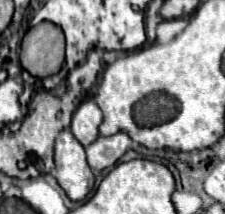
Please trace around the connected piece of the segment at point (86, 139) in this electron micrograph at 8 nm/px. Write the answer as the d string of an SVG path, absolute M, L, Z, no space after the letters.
M86 99L84 103L80 103L72 117L72 133L84 147L88 147L92 141L98 139L100 123L102 123L100 107L92 99Z

